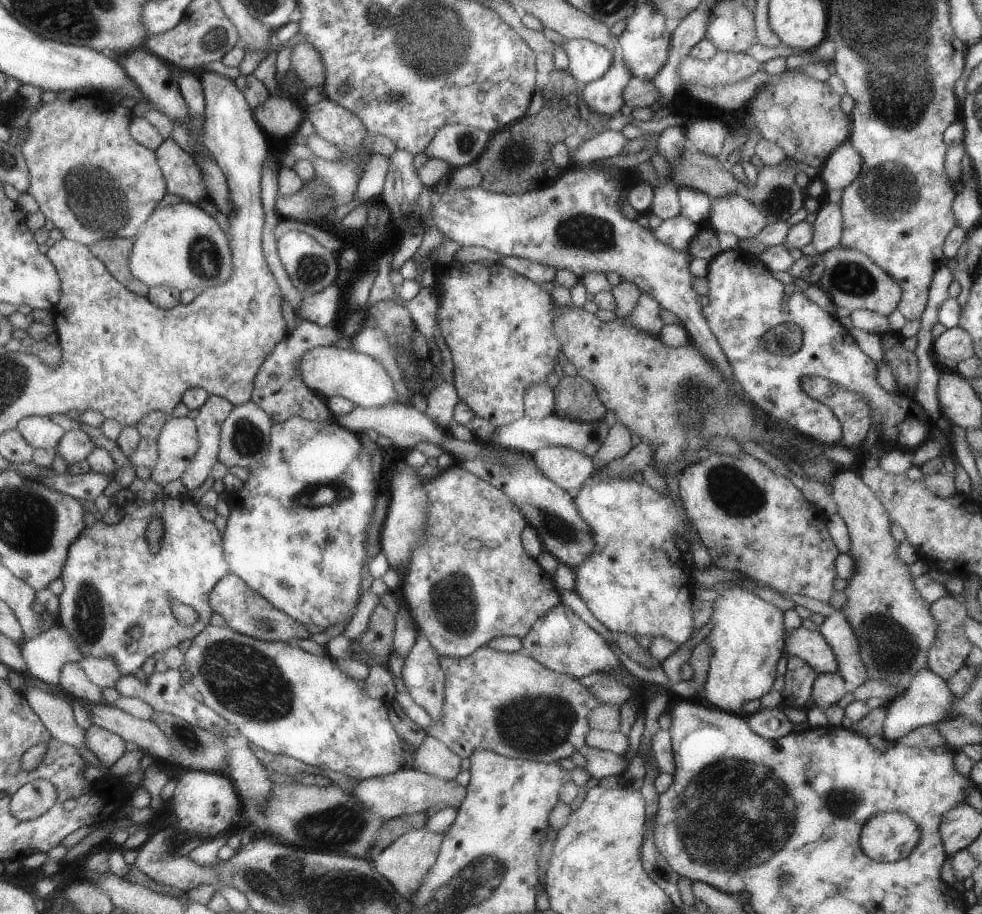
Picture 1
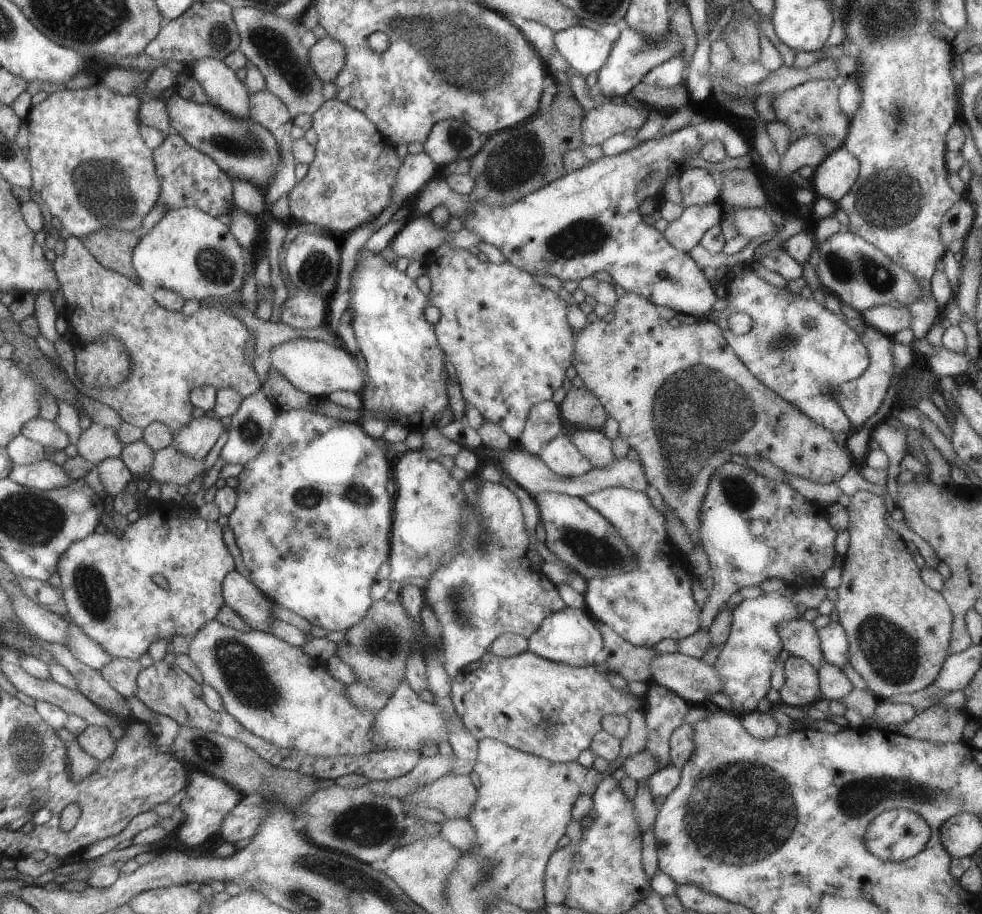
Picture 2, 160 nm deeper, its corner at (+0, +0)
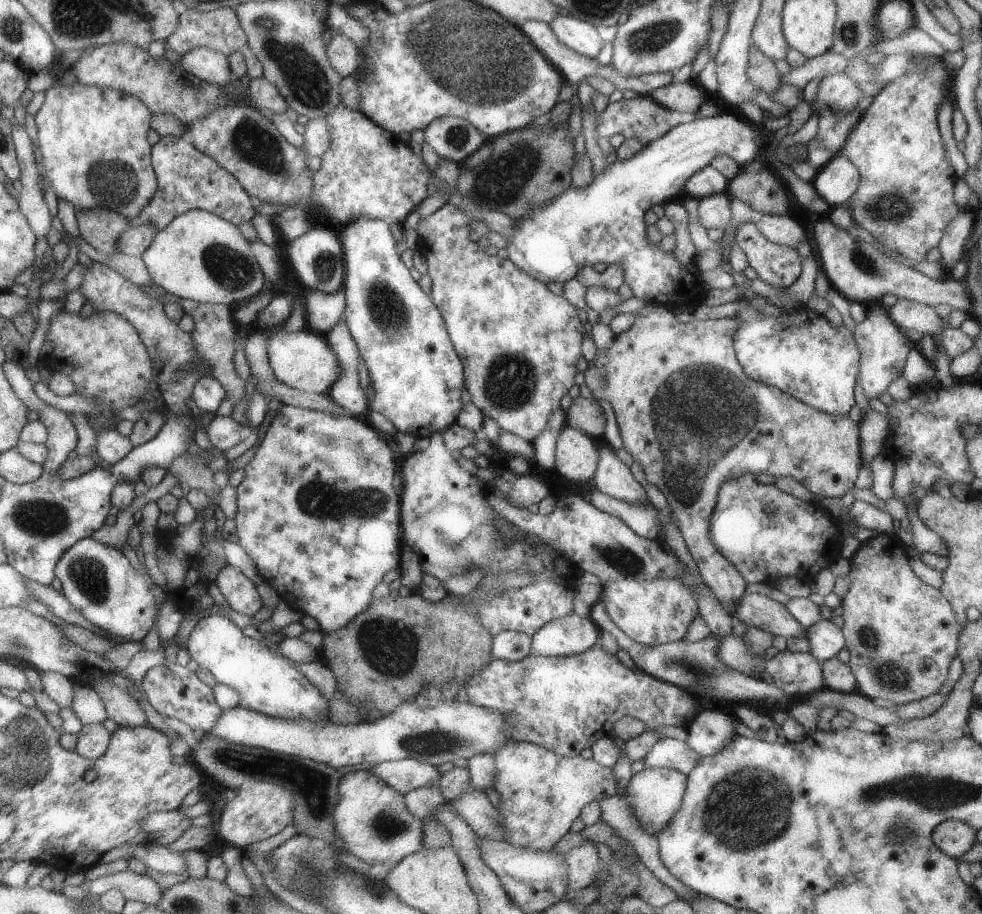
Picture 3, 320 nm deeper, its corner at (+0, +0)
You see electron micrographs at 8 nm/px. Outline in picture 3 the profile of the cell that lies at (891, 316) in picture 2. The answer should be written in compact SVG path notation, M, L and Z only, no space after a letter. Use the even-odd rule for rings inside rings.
M898 299L888 309L891 319L904 331L917 330L924 335L932 335L950 328L949 322L939 318L934 307L908 299Z

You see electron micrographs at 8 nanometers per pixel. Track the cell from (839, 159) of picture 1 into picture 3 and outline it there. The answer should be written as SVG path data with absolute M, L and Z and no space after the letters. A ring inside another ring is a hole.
M838 152L818 170L812 185L833 208L848 201L860 181L861 174L856 165L842 152Z

